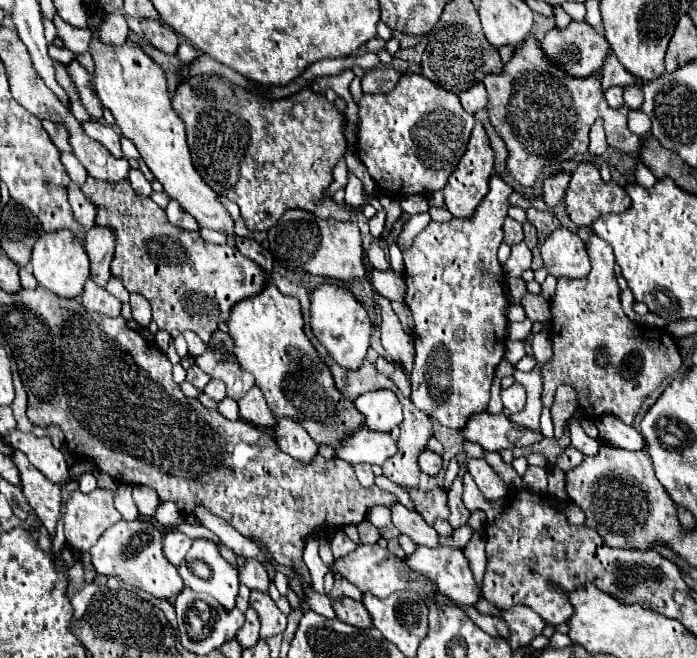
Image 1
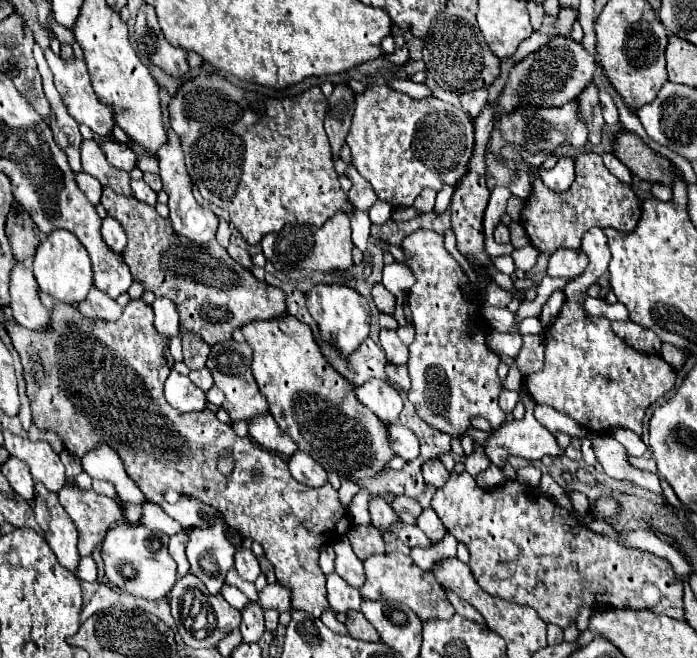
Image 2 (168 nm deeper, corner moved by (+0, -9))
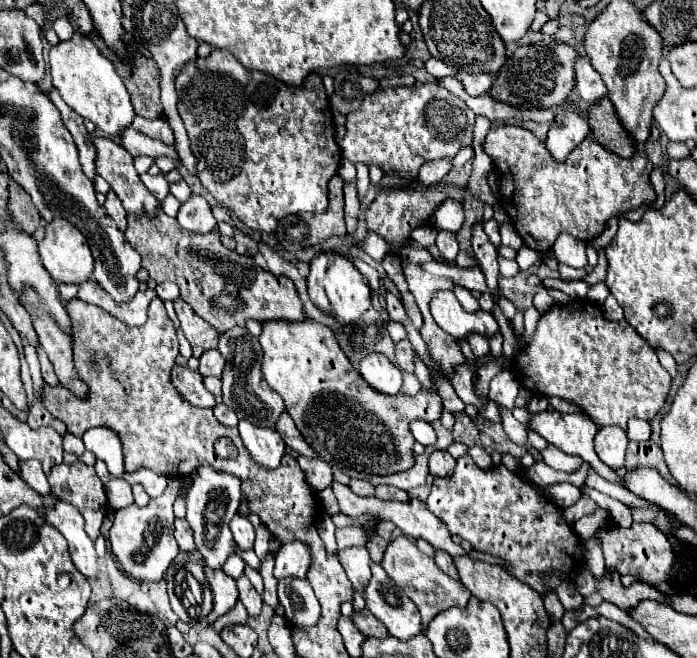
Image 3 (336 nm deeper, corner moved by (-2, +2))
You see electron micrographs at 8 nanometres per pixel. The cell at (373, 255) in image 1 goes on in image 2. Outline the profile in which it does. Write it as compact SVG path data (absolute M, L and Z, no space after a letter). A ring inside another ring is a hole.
M354 207L354 215L350 217L350 223L352 223L352 243L354 243L362 253L366 253L366 249L368 249L370 225L372 225L372 221L368 219L368 211L360 211L360 209Z

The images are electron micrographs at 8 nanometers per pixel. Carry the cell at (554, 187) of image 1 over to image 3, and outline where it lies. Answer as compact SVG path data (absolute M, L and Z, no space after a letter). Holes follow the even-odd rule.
M566 116L566 124L558 128L552 124L546 140L546 148L556 162L564 162L570 152L588 136L590 126L586 120L578 120L578 116Z

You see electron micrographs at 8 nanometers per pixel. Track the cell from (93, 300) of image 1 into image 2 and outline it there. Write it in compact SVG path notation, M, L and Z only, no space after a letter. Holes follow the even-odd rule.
M92 287L88 297L78 303L78 311L88 319L102 319L102 321L116 321L122 315L122 307L96 287Z

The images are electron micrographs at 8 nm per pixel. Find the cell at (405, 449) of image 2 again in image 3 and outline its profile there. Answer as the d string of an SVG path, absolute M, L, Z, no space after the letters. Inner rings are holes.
M412 420L410 422L410 432L416 438L416 442L420 442L422 446L430 446L436 440L436 434L426 420Z

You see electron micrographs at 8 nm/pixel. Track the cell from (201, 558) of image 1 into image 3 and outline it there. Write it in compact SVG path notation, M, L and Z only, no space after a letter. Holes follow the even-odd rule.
M202 466L194 472L194 482L192 482L192 488L186 498L186 508L188 508L186 520L188 520L190 528L194 530L194 542L196 542L196 550L202 556L202 562L212 570L222 568L224 562L228 560L228 556L236 552L234 536L232 536L228 524L238 510L240 498L242 498L240 480L236 476L230 476L226 472L216 472L206 466Z

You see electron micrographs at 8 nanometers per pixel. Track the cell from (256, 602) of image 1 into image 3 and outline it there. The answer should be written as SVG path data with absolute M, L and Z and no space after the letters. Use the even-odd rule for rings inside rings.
M294 542L294 544L284 544L276 558L276 566L274 566L274 578L282 580L282 578L304 578L310 566L310 550L306 548L306 544L302 542Z

